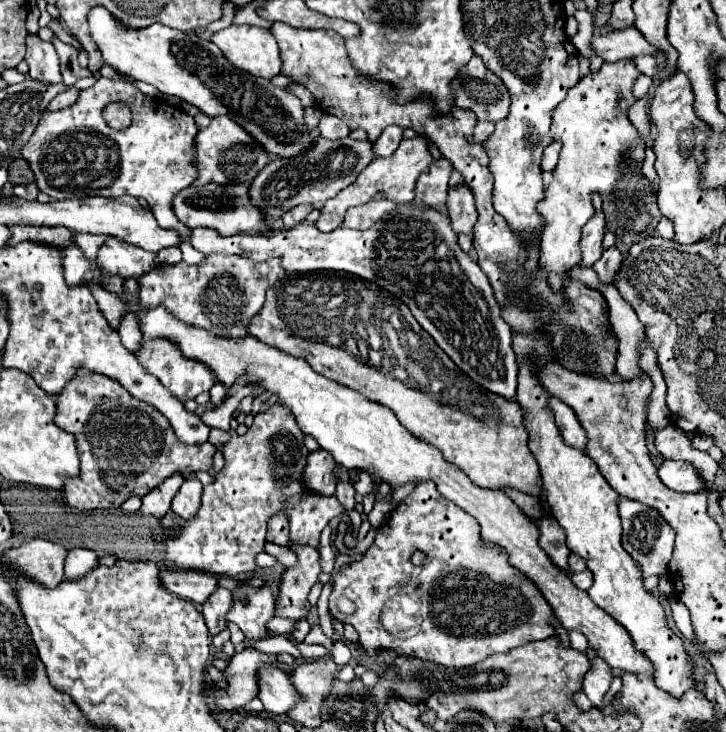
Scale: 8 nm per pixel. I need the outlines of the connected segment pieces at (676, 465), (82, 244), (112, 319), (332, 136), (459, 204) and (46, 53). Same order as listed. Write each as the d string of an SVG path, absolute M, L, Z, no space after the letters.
M665 460L657 468L657 474L659 474L659 480L675 492L701 492L703 490L703 482L689 462Z
M77 234L75 236L75 244L83 250L83 254L87 254L87 258L91 256L91 252L99 250L99 244L103 244L107 240L107 236L93 236L93 234Z
M90 283L88 288L109 325L116 331L126 304L117 295L101 289L96 283Z
M323 114L321 120L319 120L319 134L327 140L339 140L339 138L345 138L349 136L349 128L335 116L329 116L329 114Z
M467 184L459 188L449 188L447 216L451 218L451 228L455 230L455 234L473 236L473 226L477 222L477 210L475 210L473 194Z
M39 36L27 38L25 62L29 64L29 76L43 82L61 82L59 58L51 42L41 40Z

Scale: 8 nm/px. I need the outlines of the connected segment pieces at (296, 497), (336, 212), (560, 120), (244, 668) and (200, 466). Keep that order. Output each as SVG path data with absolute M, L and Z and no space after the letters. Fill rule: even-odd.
M277 402L257 412L243 436L235 430L229 434L229 442L223 444L225 464L215 474L215 480L203 486L197 514L183 520L183 524L163 540L165 564L173 570L211 572L217 578L253 572L259 568L255 556L265 552L269 518L285 514L291 528L291 542L319 548L323 530L343 512L335 496L313 494L305 488L303 466L309 456L303 444L305 434L283 404Z
M415 136L415 138L409 138L409 140L401 140L399 148L387 156L387 158L375 158L357 178L351 186L347 186L345 190L341 190L335 198L327 200L325 206L321 208L321 216L319 220L315 222L315 226L321 230L321 232L331 232L335 228L341 226L343 222L343 216L345 212L351 208L351 206L361 206L365 202L369 202L373 198L375 192L383 192L387 200L393 200L393 202L411 202L413 200L413 190L415 190L415 182L421 174L429 172L429 166L433 162L433 154L429 150L429 138L425 136Z
M633 60L603 62L599 72L589 72L583 76L553 112L551 134L553 140L563 144L563 148L559 154L559 164L553 170L553 182L545 188L537 210L543 218L539 264L547 268L551 288L555 290L563 286L567 270L577 266L581 260L579 238L581 228L595 214L591 200L593 194L603 198L605 220L617 220L621 214L617 196L613 192L617 182L627 174L633 174L635 180L643 180L641 164L645 160L645 142L627 118L627 110L637 102L631 88L639 74L641 72ZM619 96L623 96L621 104L617 102Z
M255 648L237 652L231 664L223 670L229 686L215 692L217 706L223 710L239 710L259 694L259 666L271 666L277 662L275 654L265 654Z
M79 370L59 394L55 416L63 430L75 434L81 458L79 480L69 480L63 488L65 502L81 512L119 508L127 498L145 496L175 472L185 468L191 468L191 472L209 470L215 446L209 442L201 446L181 444L169 424L161 430L161 416L151 404L127 394L113 378ZM117 476L123 476L123 480L117 480Z

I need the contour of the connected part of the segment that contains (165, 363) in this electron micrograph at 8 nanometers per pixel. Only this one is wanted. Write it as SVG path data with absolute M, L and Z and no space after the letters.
M155 338L146 342L141 340L139 350L133 354L139 360L139 364L149 374L159 378L159 382L181 402L193 400L201 392L209 392L211 386L215 384L215 374L211 374L211 370L207 370L207 366L203 366L203 362L195 362L193 358L183 358L183 354L179 354L179 346L175 346L175 342L167 342L163 338Z

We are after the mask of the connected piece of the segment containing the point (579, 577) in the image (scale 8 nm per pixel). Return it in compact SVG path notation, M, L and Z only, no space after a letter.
M591 570L575 572L571 580L573 580L573 584L575 584L577 588L581 588L581 590L589 590L589 588L591 588L591 582L593 582L593 578L591 578Z

